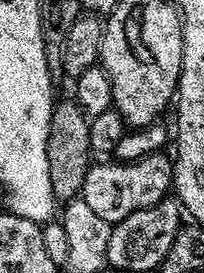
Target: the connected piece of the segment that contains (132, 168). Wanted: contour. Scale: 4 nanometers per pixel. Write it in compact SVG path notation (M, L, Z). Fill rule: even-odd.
M167 154L147 155L133 163L96 161L86 173L82 197L102 221L118 224L138 209L153 207L169 194L174 183L174 163Z

